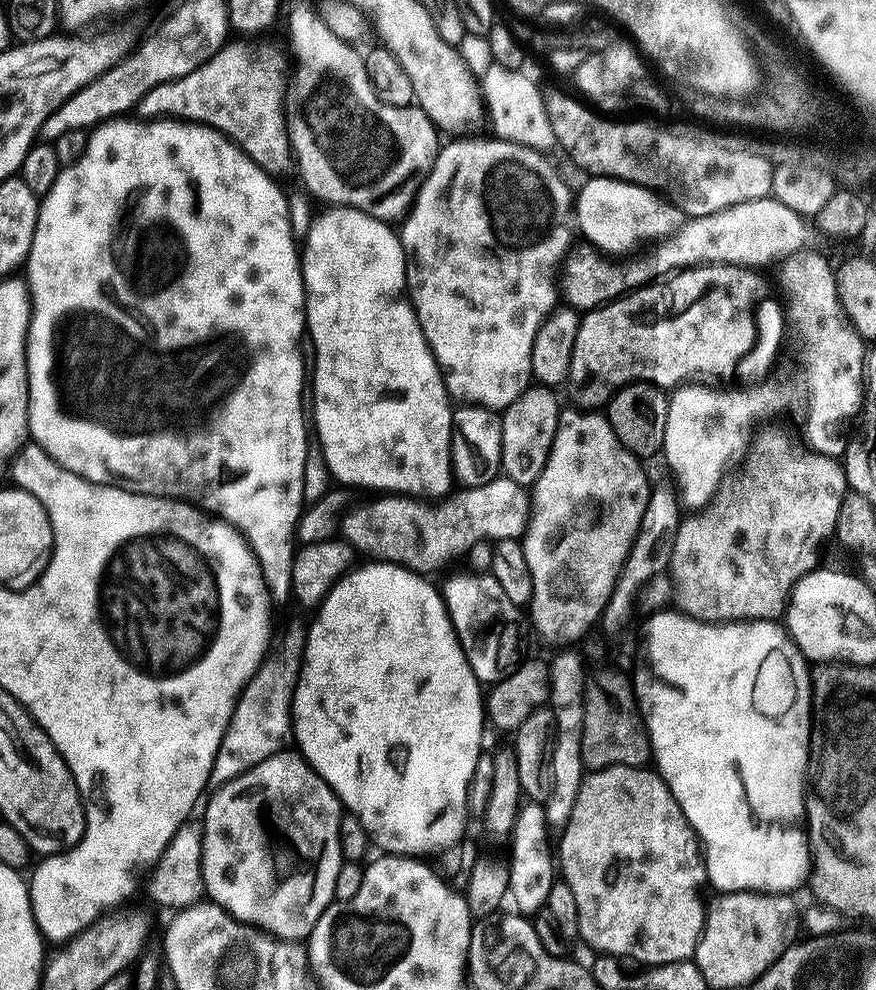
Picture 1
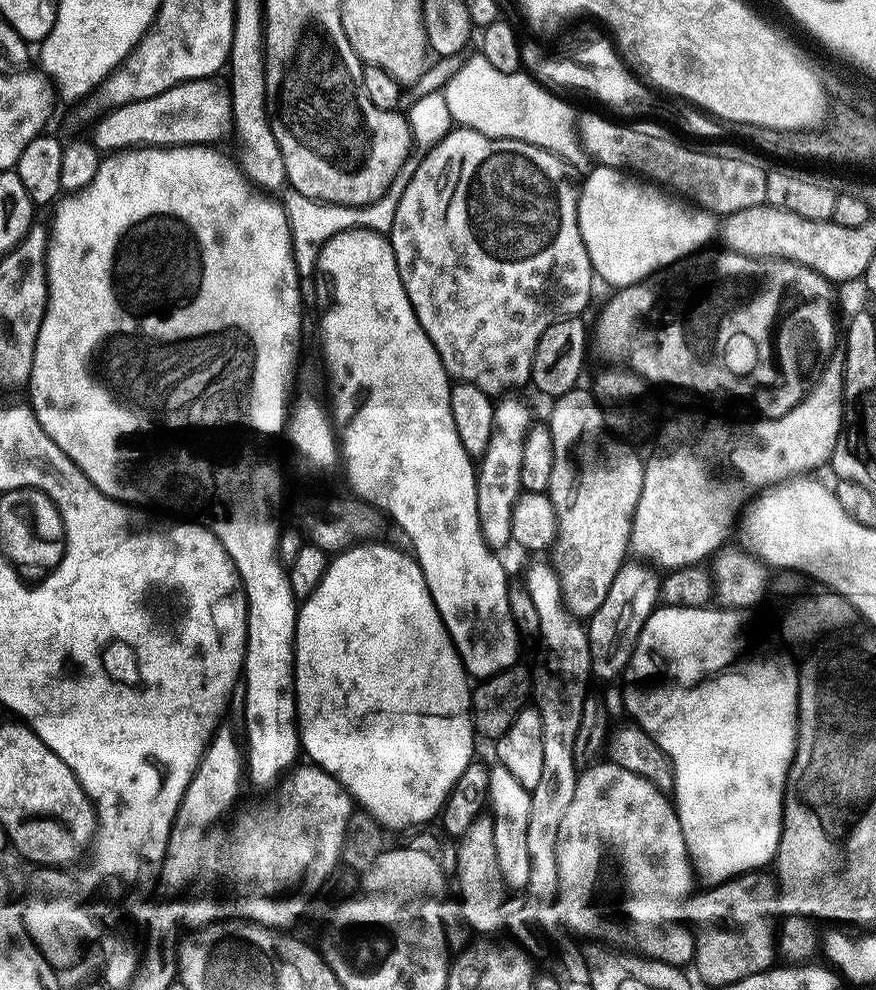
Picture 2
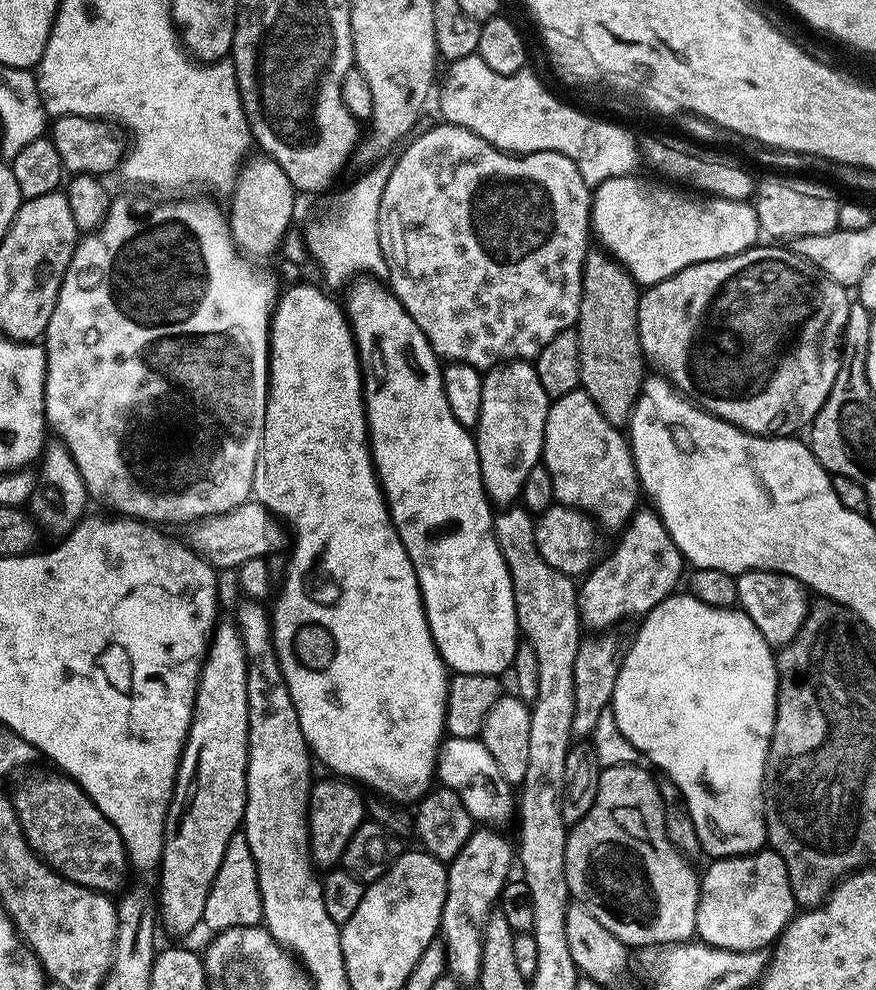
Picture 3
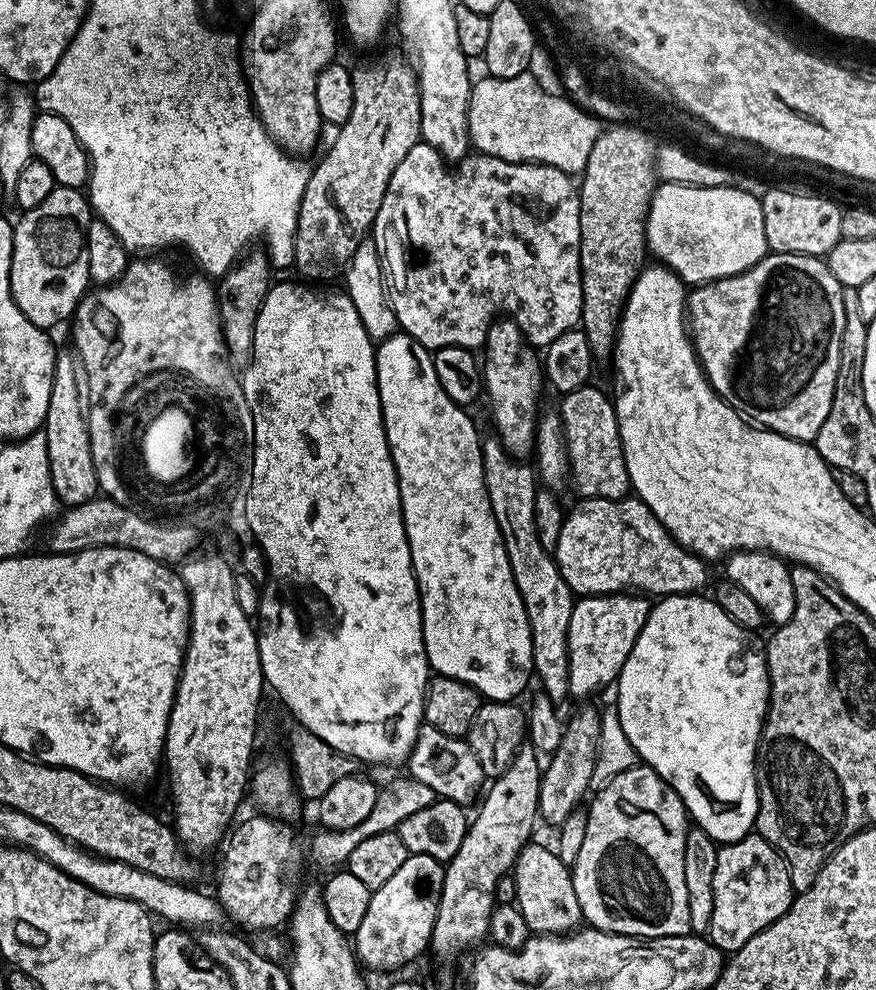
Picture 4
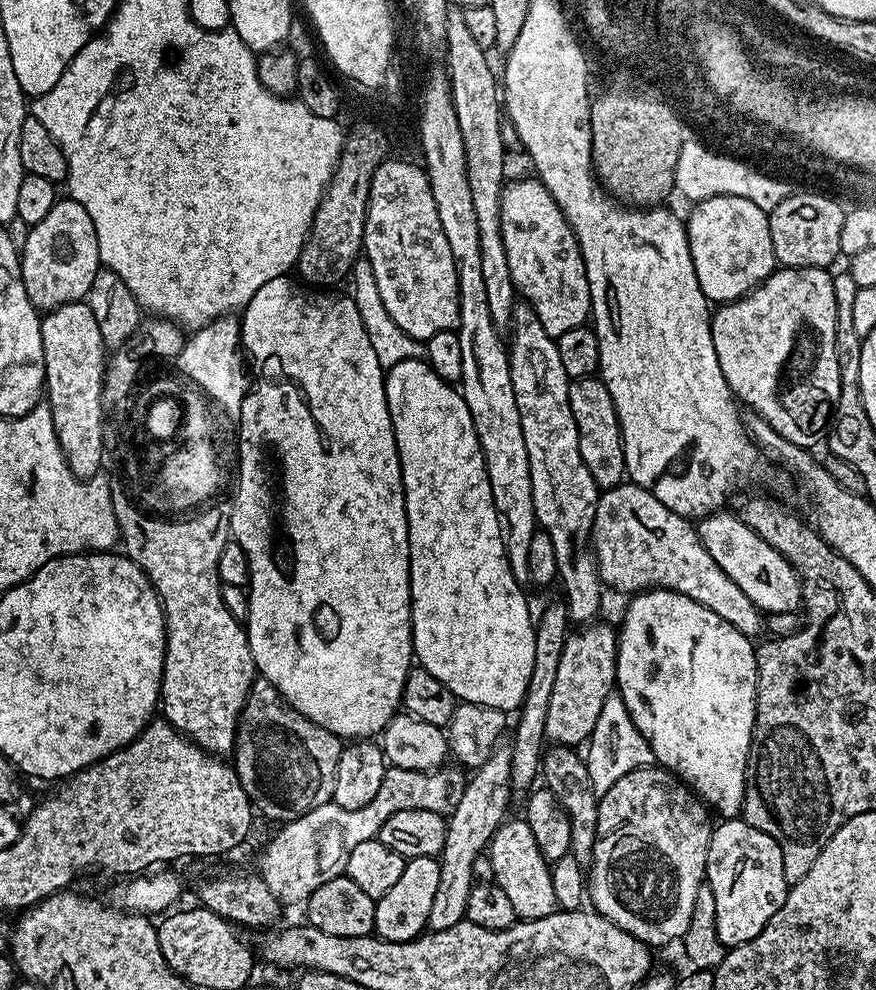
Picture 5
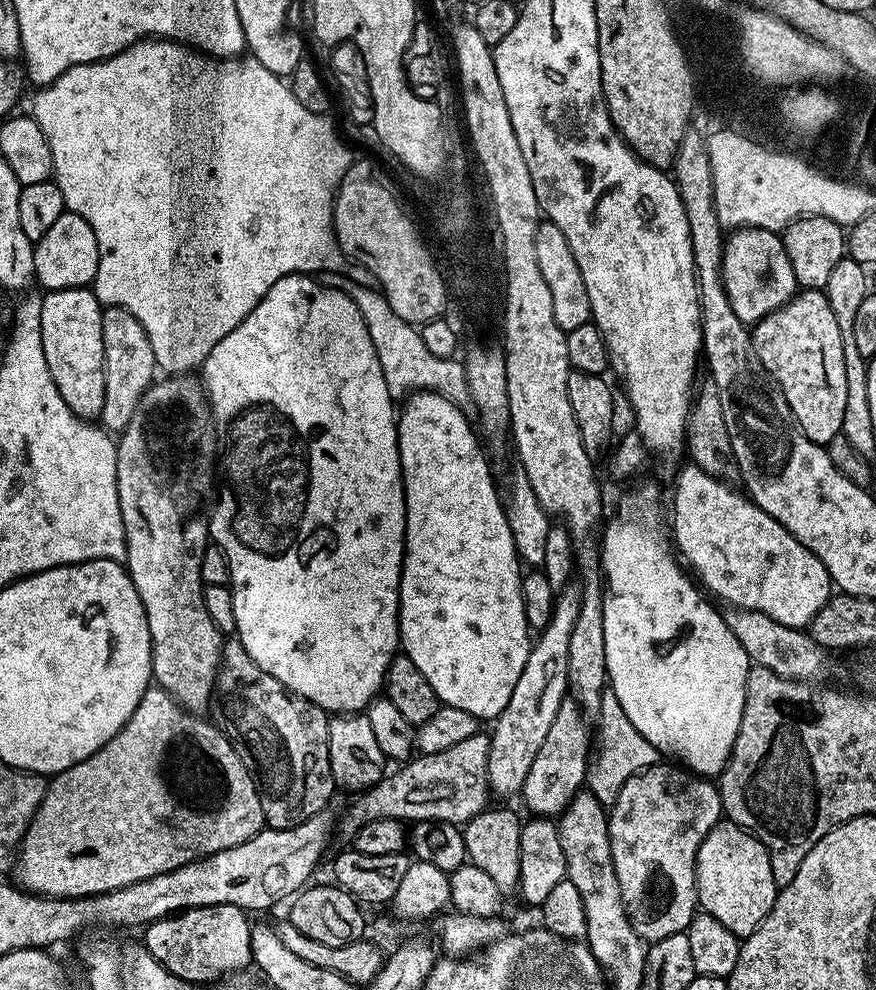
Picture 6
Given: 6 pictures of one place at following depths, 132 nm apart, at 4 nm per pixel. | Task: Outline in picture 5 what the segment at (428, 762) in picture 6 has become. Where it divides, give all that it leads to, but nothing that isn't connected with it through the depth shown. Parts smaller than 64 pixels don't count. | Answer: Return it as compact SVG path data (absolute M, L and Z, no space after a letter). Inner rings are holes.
M441 766L433 772L385 767L382 786L378 786L378 794L374 794L366 806L346 810L337 804L323 804L310 810L310 814L281 823L276 837L260 856L258 875L283 905L307 903L318 887L345 875L350 850L354 850L358 842L376 839L382 822L386 822L390 814L398 814L398 810L434 810L434 814L442 814L445 818L451 816L454 806L462 799L466 772L460 766L448 767Z

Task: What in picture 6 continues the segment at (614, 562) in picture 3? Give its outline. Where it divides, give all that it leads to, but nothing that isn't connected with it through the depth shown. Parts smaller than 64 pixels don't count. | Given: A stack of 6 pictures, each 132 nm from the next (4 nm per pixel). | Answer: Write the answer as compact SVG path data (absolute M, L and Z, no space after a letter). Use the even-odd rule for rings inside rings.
M565 698L554 714L554 722L546 739L542 741L534 766L526 774L522 789L524 804L531 815L536 818L556 818L566 810L568 803L576 797L577 792L585 787L586 777L590 772L590 752L588 756L588 724L586 713L575 699Z

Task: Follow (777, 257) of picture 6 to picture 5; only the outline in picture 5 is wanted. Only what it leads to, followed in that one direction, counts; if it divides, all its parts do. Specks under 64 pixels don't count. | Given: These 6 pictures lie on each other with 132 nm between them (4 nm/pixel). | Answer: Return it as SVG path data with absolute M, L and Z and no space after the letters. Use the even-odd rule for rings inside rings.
M715 196L709 200L699 201L693 208L696 209L686 216L690 258L694 258L694 274L698 274L698 286L710 302L722 305L745 296L747 292L753 292L769 274L776 271L778 265L774 254L774 242L770 242L768 213L754 206L750 198Z

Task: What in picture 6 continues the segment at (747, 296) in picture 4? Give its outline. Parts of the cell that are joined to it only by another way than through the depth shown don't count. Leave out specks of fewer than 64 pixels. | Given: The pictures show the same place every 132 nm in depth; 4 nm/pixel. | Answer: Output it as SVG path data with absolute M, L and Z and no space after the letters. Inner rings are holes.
M818 288L797 291L796 295L791 300L787 300L778 310L759 320L751 329L750 335L752 353L782 390L806 438L826 446L835 436L841 435L842 414L846 414L846 362L842 354L842 330L838 330L834 310L830 310L830 302L823 291Z

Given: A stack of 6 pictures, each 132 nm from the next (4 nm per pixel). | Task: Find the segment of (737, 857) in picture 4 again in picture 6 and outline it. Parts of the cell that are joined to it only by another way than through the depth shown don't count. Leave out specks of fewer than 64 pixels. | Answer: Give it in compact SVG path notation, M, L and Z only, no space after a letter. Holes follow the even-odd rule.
M724 818L706 834L696 855L696 899L726 930L747 938L770 914L777 894L770 854L759 838Z

